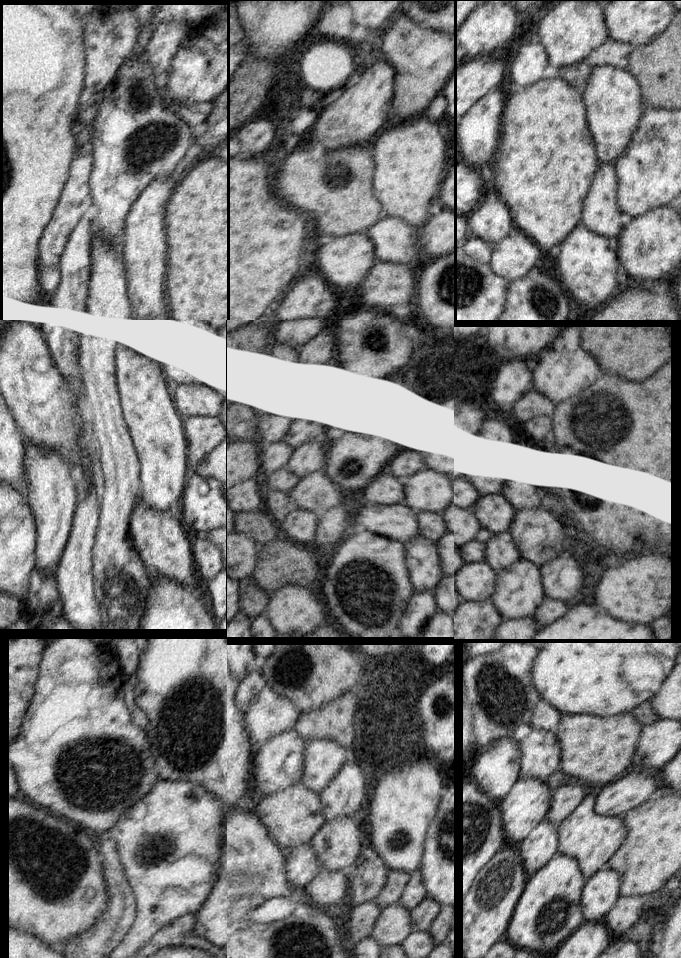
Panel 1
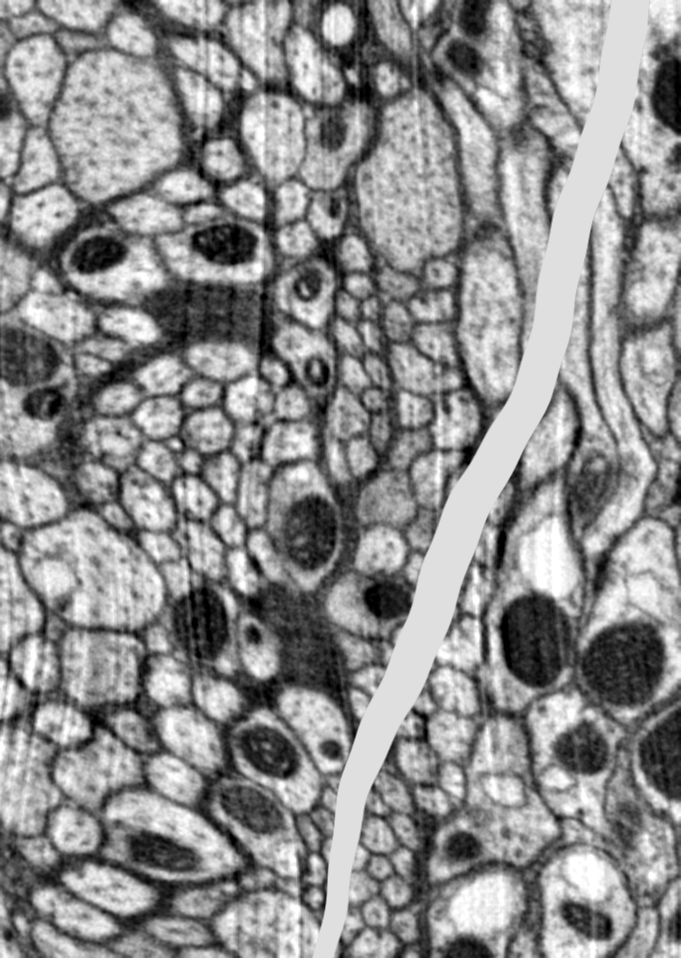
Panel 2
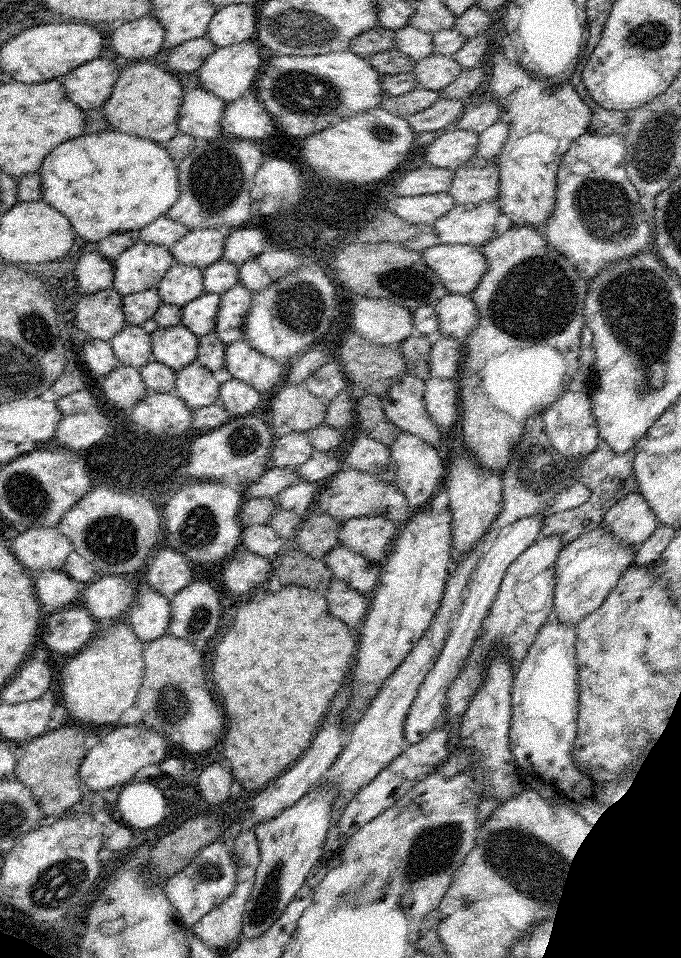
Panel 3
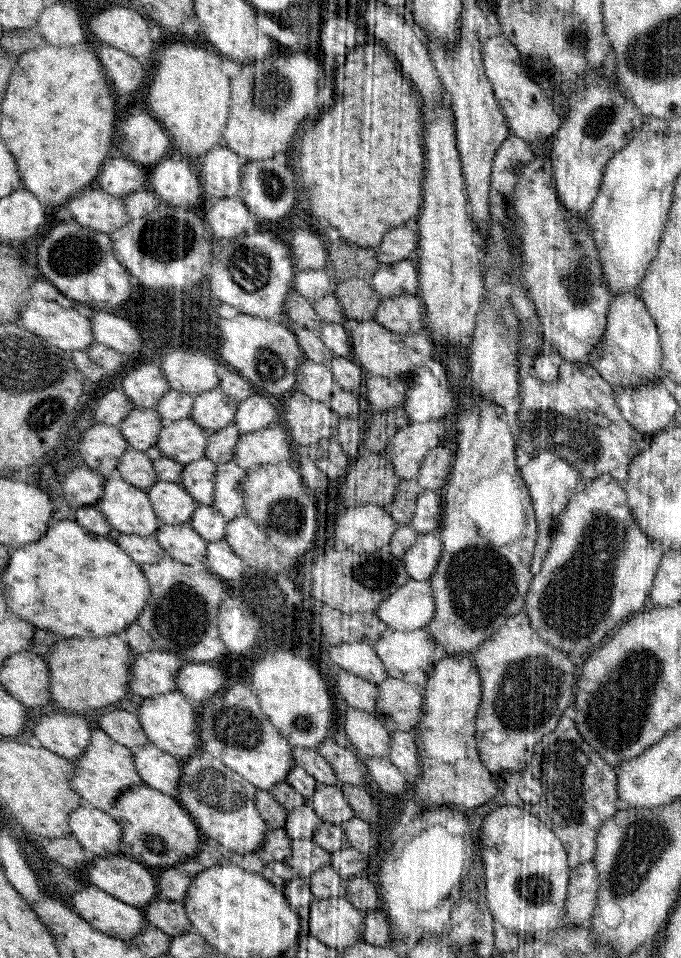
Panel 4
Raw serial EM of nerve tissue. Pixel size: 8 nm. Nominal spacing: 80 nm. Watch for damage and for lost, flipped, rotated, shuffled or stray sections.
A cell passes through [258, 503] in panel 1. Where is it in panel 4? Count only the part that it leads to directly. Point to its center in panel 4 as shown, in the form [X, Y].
[384, 394]

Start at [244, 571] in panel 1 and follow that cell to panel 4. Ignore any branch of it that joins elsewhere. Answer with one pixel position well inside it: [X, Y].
[408, 447]

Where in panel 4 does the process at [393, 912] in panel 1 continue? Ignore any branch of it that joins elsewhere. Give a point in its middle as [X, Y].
[327, 802]

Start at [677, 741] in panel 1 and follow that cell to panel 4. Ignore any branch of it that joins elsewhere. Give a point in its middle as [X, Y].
[26, 676]

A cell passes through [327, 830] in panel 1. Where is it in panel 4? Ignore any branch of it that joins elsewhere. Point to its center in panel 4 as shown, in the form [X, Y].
[364, 731]

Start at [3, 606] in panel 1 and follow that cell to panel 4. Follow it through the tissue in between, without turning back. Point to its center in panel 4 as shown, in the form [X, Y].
[648, 408]

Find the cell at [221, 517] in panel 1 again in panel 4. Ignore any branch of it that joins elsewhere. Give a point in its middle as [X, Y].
[429, 397]

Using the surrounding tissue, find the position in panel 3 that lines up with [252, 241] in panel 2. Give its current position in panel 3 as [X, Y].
[129, 548]

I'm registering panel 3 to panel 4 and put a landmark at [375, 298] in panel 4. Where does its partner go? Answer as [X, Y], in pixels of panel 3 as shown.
[338, 547]

